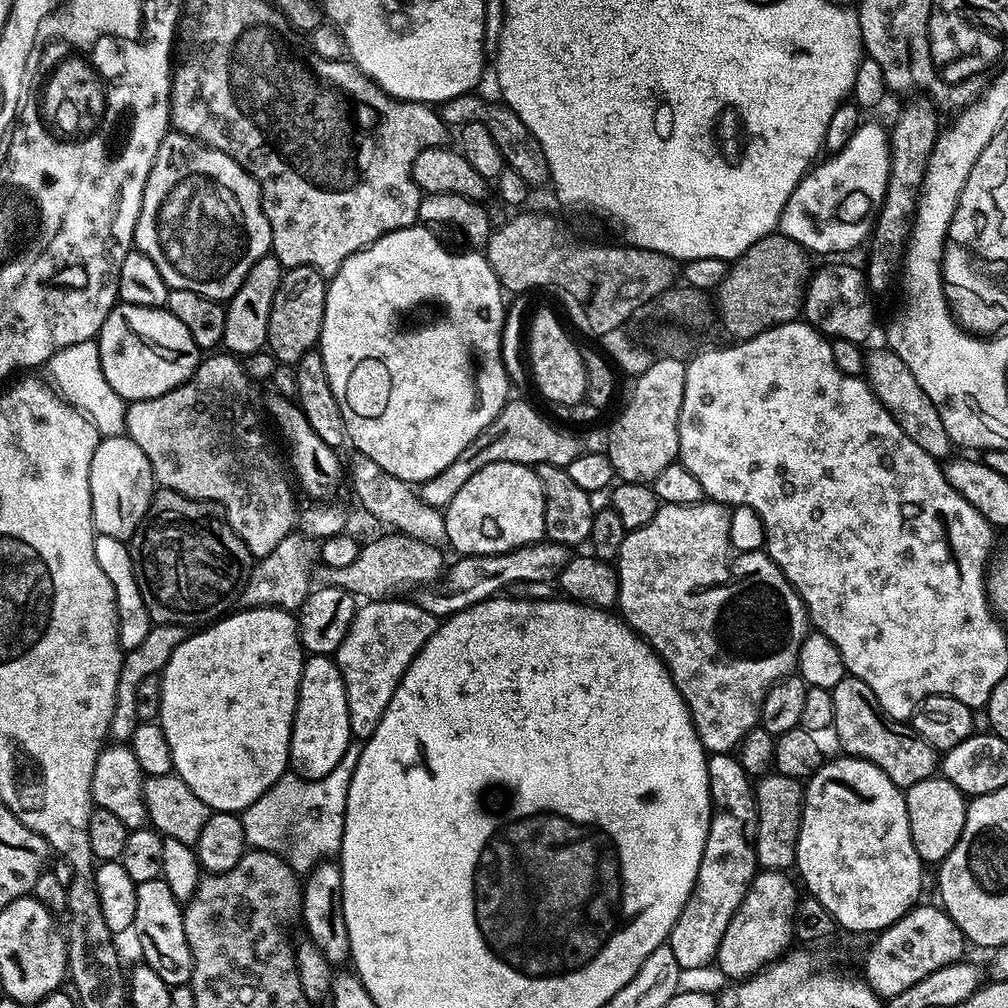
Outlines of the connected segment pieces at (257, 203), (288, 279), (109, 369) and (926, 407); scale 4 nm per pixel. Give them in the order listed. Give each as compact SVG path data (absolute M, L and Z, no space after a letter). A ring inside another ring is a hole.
M175 130L169 131L168 135L162 138L162 146L158 146L158 154L154 158L154 166L146 178L146 190L142 194L142 210L138 214L138 222L136 223L135 251L146 254L150 258L150 262L154 262L154 266L158 266L158 274L162 274L162 278L167 282L169 288L194 290L194 294L202 294L211 300L227 302L232 299L232 295L238 290L238 286L242 286L246 274L250 274L250 266L254 266L254 262L258 262L258 258L269 255L271 246L272 227L262 210L260 183L243 166L238 162L234 162L234 158L230 158L222 150L211 148L209 144L203 144L202 141L194 139L193 136L187 136ZM188 172L194 172L194 180L192 180L192 176L190 178L186 176L184 180L180 178L174 184L174 192L166 192L168 190L168 178L174 178L174 176L178 178L180 174L188 174ZM164 194L166 194L166 200L162 202L162 206L158 206L158 198L162 198ZM156 206L158 206L158 212L166 212L166 236L154 236L154 214L156 214Z
M298 266L287 269L281 275L278 290L274 294L274 306L270 306L270 326L268 327L268 343L266 345L267 351L271 352L279 363L294 366L306 353L313 351L319 345L327 293L326 278L317 268Z
M123 302L117 303L102 322L98 343L102 374L106 374L106 382L114 386L114 390L125 402L158 398L174 390L178 385L185 384L202 359L202 349L194 342L194 338L190 338L190 330L186 330L186 326L182 326L182 322L178 322L178 318L174 318L174 314L170 314L167 307L147 308Z
M869 351L866 356L866 379L872 385L872 392L884 403L894 422L902 426L906 438L918 442L918 446L922 446L922 450L926 450L926 454L936 461L947 461L953 455L954 445L950 434L946 434L946 426L942 426L942 418L938 418L938 410L934 410L934 402L926 398L926 390L922 390L914 374L910 374L910 366L906 366L898 354L883 351Z

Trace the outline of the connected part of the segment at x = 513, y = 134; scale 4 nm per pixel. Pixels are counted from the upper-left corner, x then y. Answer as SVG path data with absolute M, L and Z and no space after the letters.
M469 94L460 97L459 100L446 101L439 109L440 119L448 126L482 122L490 130L494 142L498 142L498 150L505 165L518 170L518 174L528 184L529 189L536 190L543 184L547 185L550 180L550 166L546 162L546 154L542 154L542 146L538 146L538 138L534 138L534 134L526 130L523 122L507 106L497 104L488 105L486 101L479 100L476 94Z

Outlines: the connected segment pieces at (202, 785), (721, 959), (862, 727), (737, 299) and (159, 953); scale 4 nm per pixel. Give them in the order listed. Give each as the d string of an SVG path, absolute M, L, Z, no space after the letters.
M263 606L244 608L239 611L233 611L219 620L209 623L203 630L193 631L196 633L193 636L191 633L174 650L174 654L168 659L168 665L164 667L160 676L162 702L158 717L160 729L166 734L166 742L170 742L170 754L175 775L180 776L182 782L186 782L186 786L190 786L190 790L194 790L194 794L198 794L198 798L202 798L202 802L206 802L206 806L212 812L235 812L237 814L243 813L245 808L249 808L267 788L271 788L281 776L289 771L288 751L292 737L292 723L296 713L300 679L306 659L293 613L285 612L283 608L265 608Z
M757 871L716 951L714 964L720 967L721 974L729 976L729 981L739 982L783 956L794 940L792 920L797 901L798 893L788 874Z
M845 675L838 686L831 688L834 698L834 718L832 728L840 739L845 753L857 760L868 760L878 766L901 790L906 790L918 782L934 775L938 768L938 753L935 748L916 735L907 723L890 718L886 710L874 698L874 690L866 686L857 676Z
M763 236L750 250L727 265L727 272L715 289L720 324L733 341L749 340L779 324L791 324L801 315L804 290L810 279L809 253L789 236Z
M164 879L142 882L136 886L136 909L132 923L136 940L140 943L143 963L148 964L162 982L169 986L187 984L192 979L192 955L186 942L184 913L181 901L170 894L170 886Z

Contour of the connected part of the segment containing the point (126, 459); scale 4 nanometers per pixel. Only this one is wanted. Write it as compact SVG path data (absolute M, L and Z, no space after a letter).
M106 436L90 458L90 506L92 526L99 535L131 541L150 506L158 485L152 474L150 458L130 437Z

